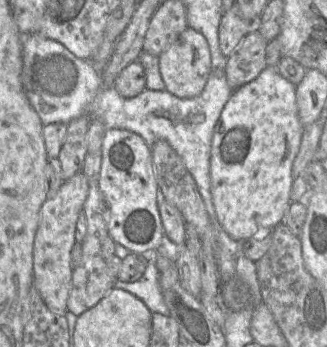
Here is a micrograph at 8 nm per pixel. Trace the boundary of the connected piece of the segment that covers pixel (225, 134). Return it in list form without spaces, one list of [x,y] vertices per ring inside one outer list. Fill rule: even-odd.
[[[276,66],[266,67],[254,80],[233,91],[214,127],[210,156],[213,205],[220,225],[232,239],[244,242],[254,236],[266,236],[267,234],[272,233],[274,227],[282,222],[287,207],[291,203],[290,190],[292,186],[292,165],[300,149],[303,127],[304,126],[301,124],[298,115],[296,86],[282,77]]]

